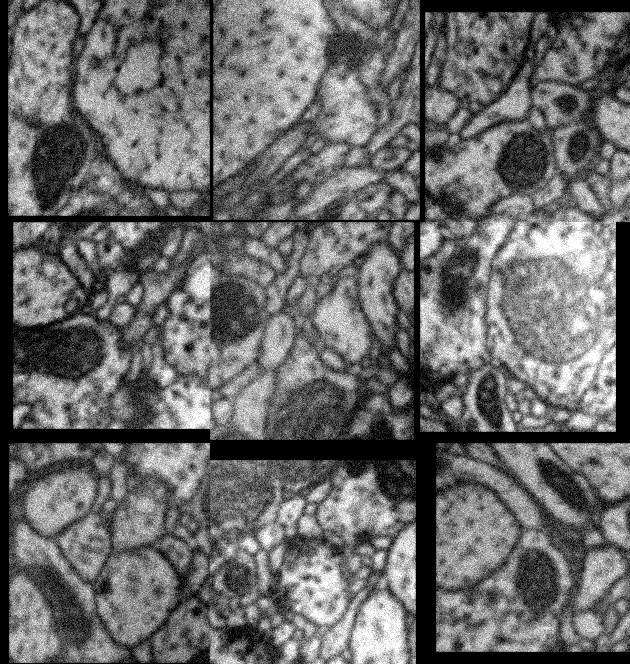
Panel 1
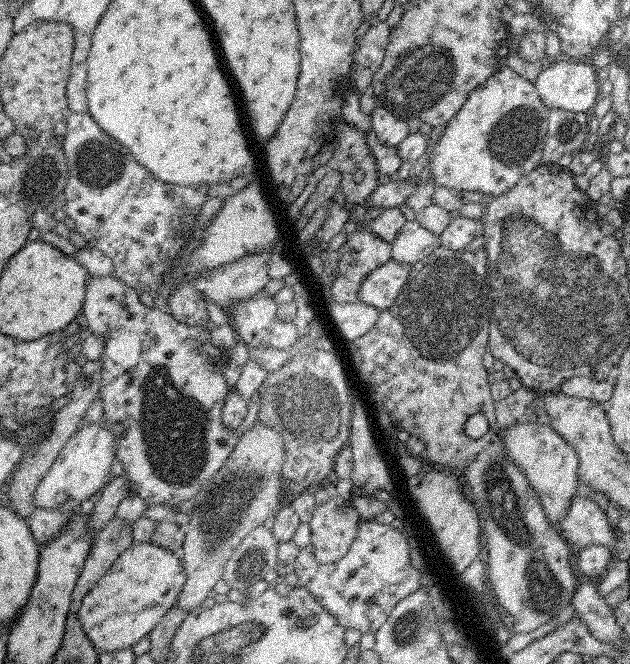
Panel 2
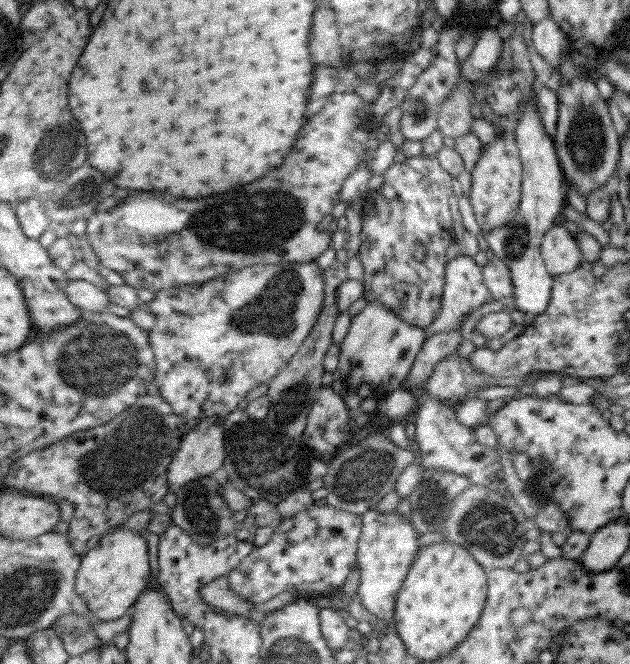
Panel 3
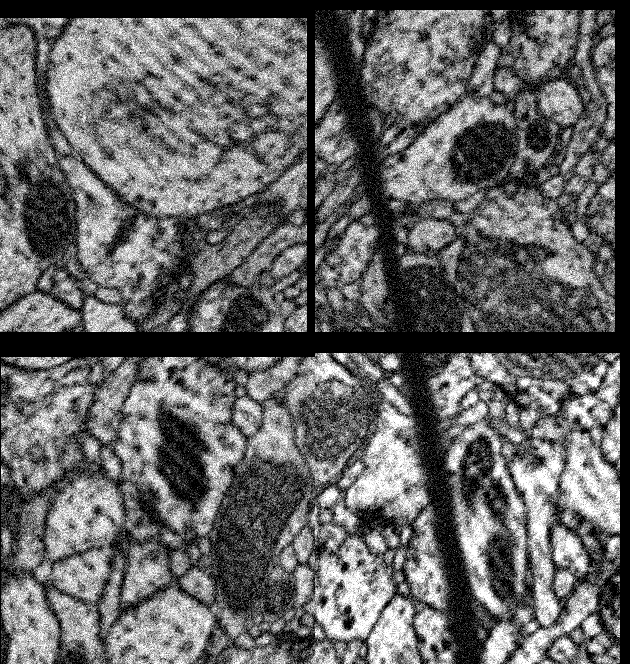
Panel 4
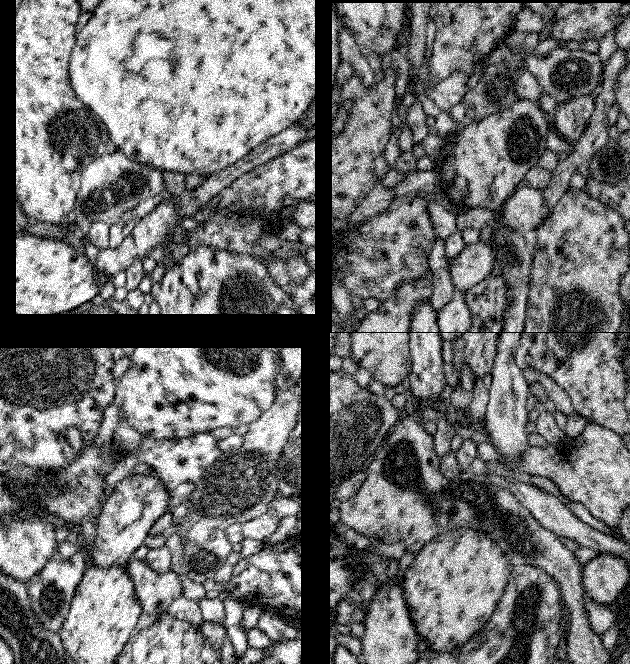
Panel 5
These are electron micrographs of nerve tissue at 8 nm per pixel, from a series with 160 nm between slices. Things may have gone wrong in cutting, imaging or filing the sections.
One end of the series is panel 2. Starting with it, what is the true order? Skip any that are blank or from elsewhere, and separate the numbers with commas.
2, 4, 1, 5, 3

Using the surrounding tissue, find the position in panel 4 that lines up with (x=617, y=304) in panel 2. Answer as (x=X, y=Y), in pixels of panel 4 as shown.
(x=596, y=307)

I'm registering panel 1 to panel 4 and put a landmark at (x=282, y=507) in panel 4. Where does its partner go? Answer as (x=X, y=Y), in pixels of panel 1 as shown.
(x=245, y=510)

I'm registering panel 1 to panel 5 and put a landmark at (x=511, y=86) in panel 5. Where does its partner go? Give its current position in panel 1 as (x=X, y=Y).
(x=515, y=115)

